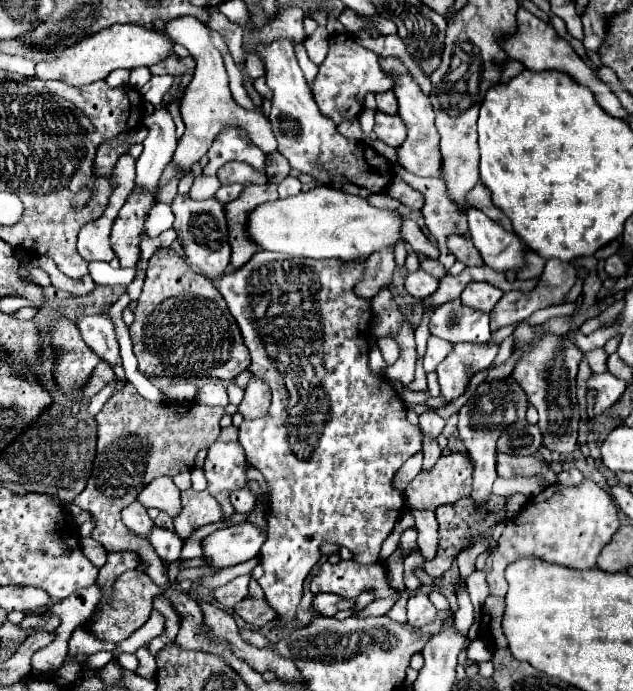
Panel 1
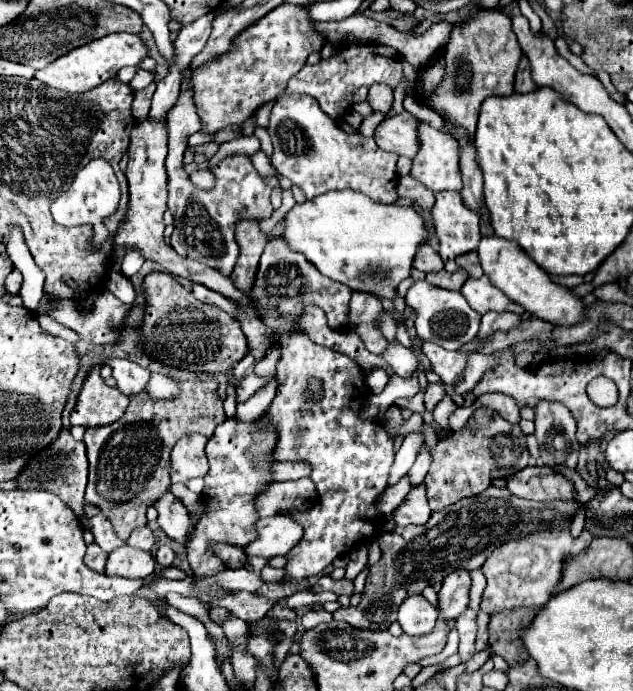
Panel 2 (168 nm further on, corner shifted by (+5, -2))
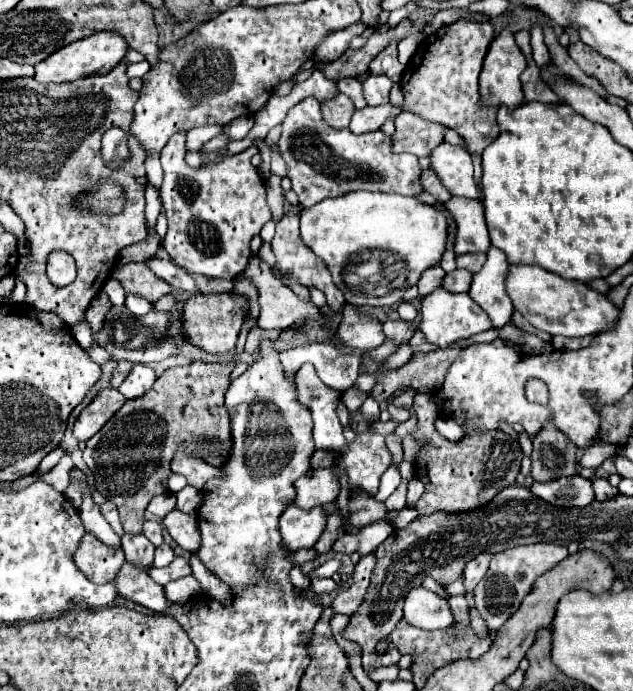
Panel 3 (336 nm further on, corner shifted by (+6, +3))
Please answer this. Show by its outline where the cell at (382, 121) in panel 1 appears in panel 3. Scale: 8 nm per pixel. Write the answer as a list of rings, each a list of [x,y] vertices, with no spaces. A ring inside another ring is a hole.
[[[399,114],[399,118],[395,118],[393,150],[409,152],[419,158],[429,156],[433,148],[437,148],[443,142],[445,130],[447,126],[415,118],[413,114]]]

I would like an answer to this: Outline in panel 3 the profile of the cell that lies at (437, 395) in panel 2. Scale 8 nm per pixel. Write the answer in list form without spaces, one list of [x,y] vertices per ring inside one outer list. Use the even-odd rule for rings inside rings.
[[[431,393],[415,394],[413,410],[417,416],[417,430],[413,438],[421,442],[415,458],[415,478],[425,484],[425,494],[417,502],[417,512],[429,516],[433,512],[459,514],[473,512],[489,504],[503,488],[511,486],[519,474],[523,452],[515,436],[505,432],[495,434],[471,434],[465,426],[465,438],[461,442],[449,442],[435,430],[438,407]]]

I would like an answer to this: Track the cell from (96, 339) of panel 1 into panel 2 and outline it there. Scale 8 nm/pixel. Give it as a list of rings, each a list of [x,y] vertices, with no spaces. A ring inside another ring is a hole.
[[[104,357],[104,363],[112,367],[112,377],[116,379],[116,385],[122,393],[134,395],[144,391],[144,385],[148,383],[150,377],[150,373],[144,367],[118,357]]]

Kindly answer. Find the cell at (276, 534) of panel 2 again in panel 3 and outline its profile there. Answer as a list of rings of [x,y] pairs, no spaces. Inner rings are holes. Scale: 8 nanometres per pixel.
[[[289,506],[279,518],[279,528],[283,534],[283,544],[289,550],[311,548],[327,526],[327,514],[321,506],[303,510],[299,506]]]

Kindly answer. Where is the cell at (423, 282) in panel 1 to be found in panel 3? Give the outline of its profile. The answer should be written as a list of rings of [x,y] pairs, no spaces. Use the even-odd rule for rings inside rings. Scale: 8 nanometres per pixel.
[[[439,288],[433,294],[429,294],[427,298],[423,298],[421,304],[423,304],[423,308],[421,308],[419,330],[425,334],[425,338],[429,342],[439,344],[441,348],[445,348],[447,344],[451,344],[455,340],[463,340],[463,338],[469,338],[477,332],[485,332],[485,330],[493,328],[487,312],[483,312],[481,306],[471,300],[469,294],[451,294],[447,290]]]

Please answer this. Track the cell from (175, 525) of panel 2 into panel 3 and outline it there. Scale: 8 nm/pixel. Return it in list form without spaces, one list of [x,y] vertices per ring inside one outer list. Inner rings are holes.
[[[177,508],[163,518],[165,528],[169,530],[171,538],[187,552],[197,552],[201,546],[201,534],[197,526],[197,518],[179,512]]]

